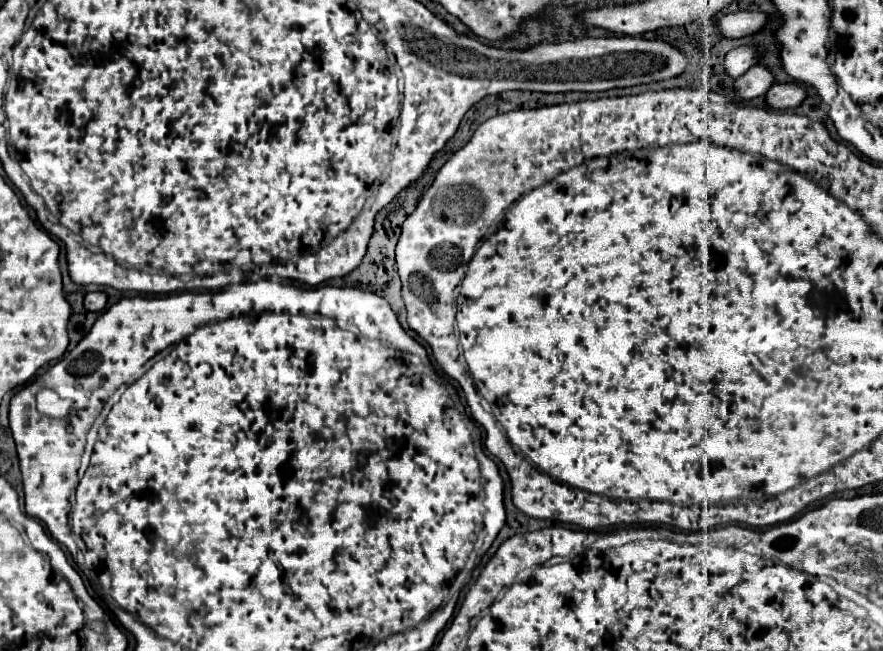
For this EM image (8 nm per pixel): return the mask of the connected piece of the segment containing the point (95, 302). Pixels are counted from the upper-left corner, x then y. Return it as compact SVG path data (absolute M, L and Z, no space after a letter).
M89 292L85 294L85 300L83 300L83 306L91 312L99 312L105 308L105 302L107 302L107 294L105 292Z

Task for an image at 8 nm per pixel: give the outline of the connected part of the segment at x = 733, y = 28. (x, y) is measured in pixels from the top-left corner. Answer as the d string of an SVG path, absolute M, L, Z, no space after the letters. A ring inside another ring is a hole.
M735 12L721 18L719 28L729 38L743 38L747 34L759 32L769 22L769 14L765 12Z

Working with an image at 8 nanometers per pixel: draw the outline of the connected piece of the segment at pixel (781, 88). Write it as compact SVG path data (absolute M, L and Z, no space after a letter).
M789 82L789 84L775 84L767 92L767 104L775 110L789 110L797 108L807 96L807 88L799 82Z

